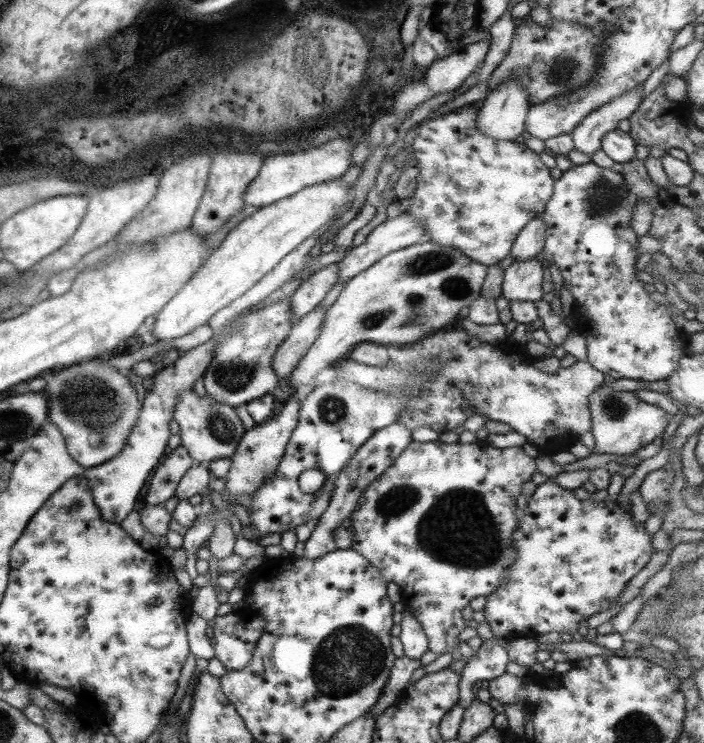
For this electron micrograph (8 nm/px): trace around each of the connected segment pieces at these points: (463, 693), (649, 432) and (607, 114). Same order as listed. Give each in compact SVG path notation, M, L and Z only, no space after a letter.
M482 639L480 647L460 672L457 705L465 710L476 699L471 685L477 680L489 681L505 674L508 661L507 651L497 641Z
M608 379L587 396L590 431L595 446L591 451L596 451L596 454L633 454L663 433L663 428L668 423L666 413L656 405L641 401L635 392L612 390L606 381Z
M642 84L628 88L586 114L570 132L573 149L593 158L601 137L617 128L619 120L628 119L642 101Z

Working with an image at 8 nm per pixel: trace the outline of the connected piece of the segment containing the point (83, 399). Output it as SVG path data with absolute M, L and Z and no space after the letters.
M103 361L81 362L53 372L41 390L48 400L48 422L57 427L69 456L83 468L96 467L121 450L140 409L128 378Z

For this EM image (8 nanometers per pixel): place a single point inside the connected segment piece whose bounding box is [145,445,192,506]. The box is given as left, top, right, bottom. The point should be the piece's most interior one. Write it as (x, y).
(163, 482)

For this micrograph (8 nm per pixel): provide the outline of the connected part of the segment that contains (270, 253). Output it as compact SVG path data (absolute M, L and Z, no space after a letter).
M329 179L304 186L291 196L256 209L229 230L218 248L193 273L181 290L163 306L156 316L151 334L158 340L179 338L241 296L255 282L273 269L283 256L303 243L311 234L329 222L348 202L350 186L341 179Z

